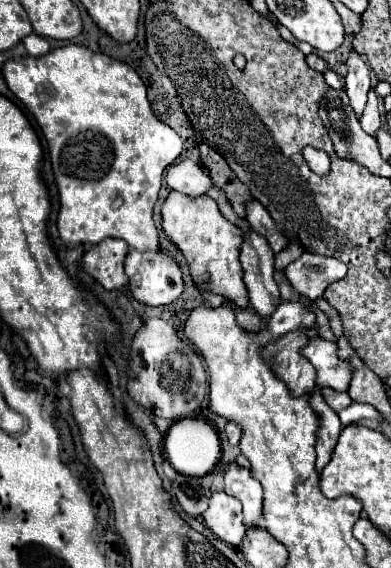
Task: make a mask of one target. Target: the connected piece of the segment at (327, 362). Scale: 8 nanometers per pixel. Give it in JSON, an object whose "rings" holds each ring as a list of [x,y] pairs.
{"rings":[[[313,337],[309,345],[301,351],[315,367],[317,371],[317,385],[319,387],[331,387],[335,391],[347,391],[353,367],[345,359],[337,355],[339,347],[333,341],[325,341],[321,337]]]}

